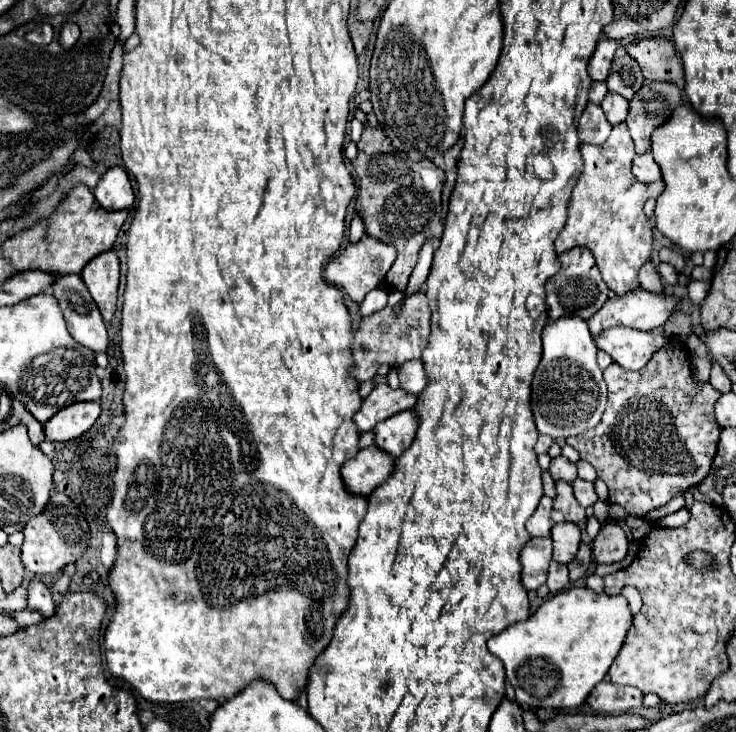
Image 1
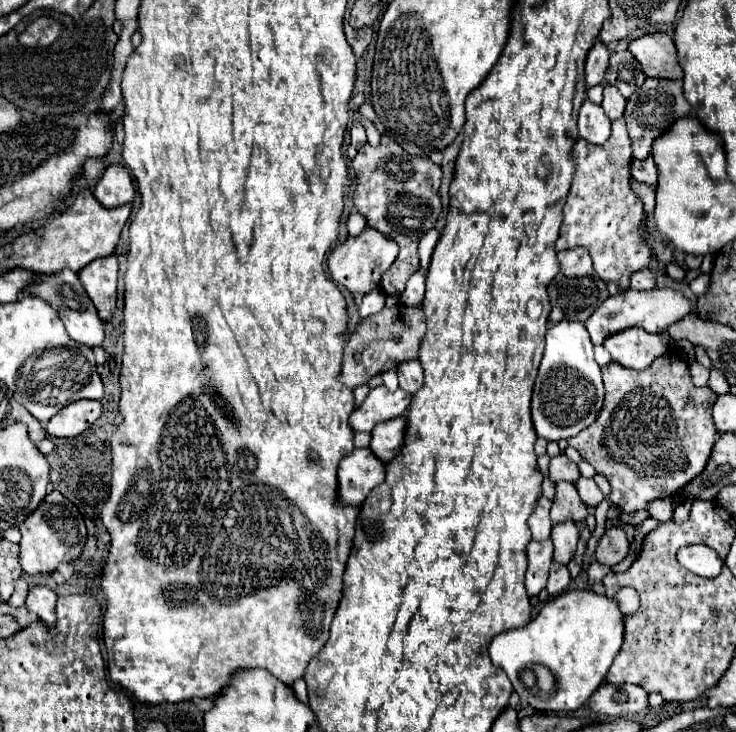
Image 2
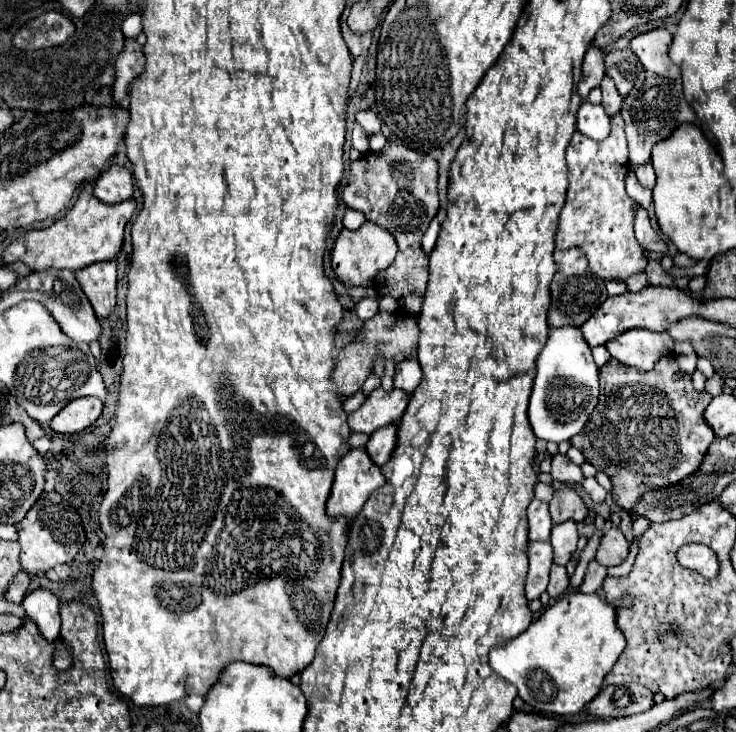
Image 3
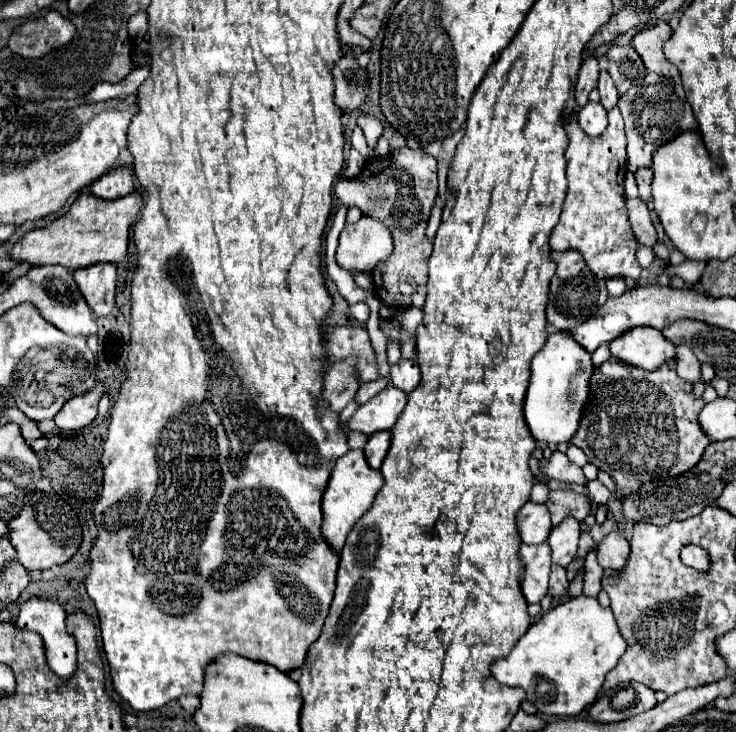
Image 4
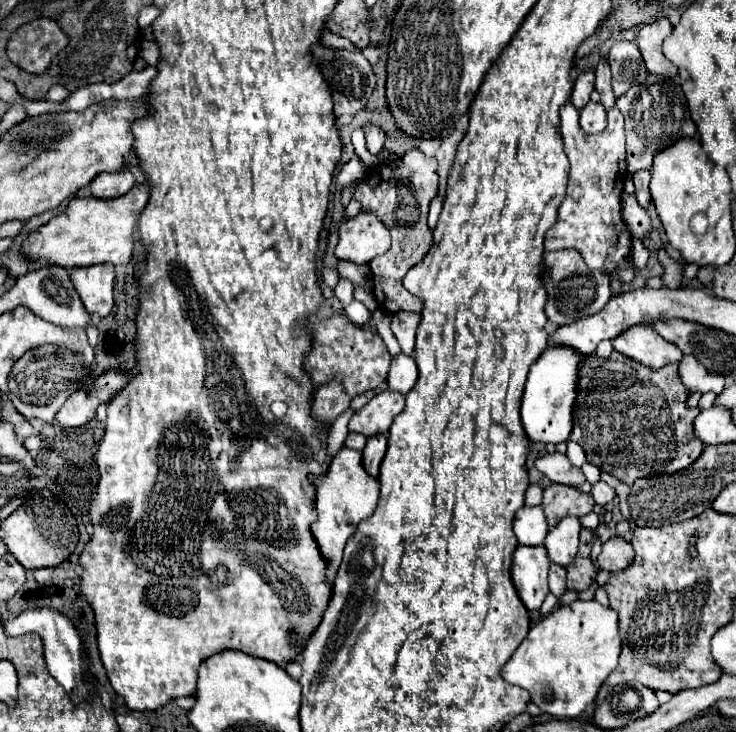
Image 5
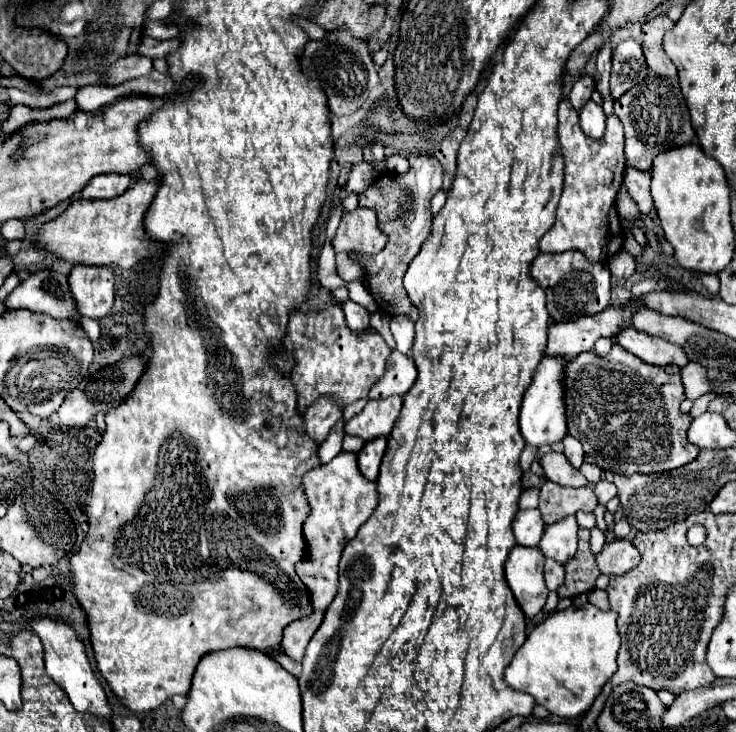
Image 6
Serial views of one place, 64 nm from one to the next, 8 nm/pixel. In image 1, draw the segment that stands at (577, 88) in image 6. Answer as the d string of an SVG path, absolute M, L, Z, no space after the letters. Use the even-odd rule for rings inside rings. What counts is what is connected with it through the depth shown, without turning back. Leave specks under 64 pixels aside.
M602 38L602 40L598 42L596 52L594 52L594 56L592 56L592 60L590 60L590 66L588 66L588 72L590 72L592 80L606 80L606 78L608 78L616 48L618 48L618 42L616 42L616 40Z

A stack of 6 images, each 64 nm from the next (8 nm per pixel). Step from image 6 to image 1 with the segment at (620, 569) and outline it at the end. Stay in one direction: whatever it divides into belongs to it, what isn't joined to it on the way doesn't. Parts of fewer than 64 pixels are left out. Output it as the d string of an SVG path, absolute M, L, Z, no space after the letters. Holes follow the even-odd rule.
M614 522L604 524L592 542L592 556L598 564L620 562L626 556L626 550L628 550L626 532Z

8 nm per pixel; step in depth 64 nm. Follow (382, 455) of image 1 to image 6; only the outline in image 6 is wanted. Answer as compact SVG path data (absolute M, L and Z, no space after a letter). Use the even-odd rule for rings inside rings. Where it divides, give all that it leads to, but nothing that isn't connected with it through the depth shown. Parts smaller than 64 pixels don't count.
M340 452L328 464L304 474L304 490L312 508L308 520L304 522L308 560L300 562L296 570L312 594L314 612L312 612L312 618L304 618L304 620L296 620L288 624L288 628L284 628L284 638L282 638L284 654L298 662L304 658L304 648L308 646L308 640L312 638L316 628L322 624L326 606L332 602L332 598L338 592L338 562L340 562L344 546L348 544L348 540L352 540L352 536L356 536L360 524L368 520L368 516L374 512L378 504L376 482L370 482L362 476L358 468L356 452Z

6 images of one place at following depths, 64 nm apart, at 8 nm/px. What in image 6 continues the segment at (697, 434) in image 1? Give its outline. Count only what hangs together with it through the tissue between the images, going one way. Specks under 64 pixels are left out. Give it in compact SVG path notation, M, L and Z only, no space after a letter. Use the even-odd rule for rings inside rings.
M616 346L616 364L612 364L608 358L596 356L594 352L584 352L570 360L566 366L568 434L582 442L586 460L592 462L592 456L602 458L602 470L612 470L624 476L670 472L690 464L698 456L700 448L688 442L686 436L692 416L680 412L680 402L684 398L686 396L678 366L646 364L620 346Z

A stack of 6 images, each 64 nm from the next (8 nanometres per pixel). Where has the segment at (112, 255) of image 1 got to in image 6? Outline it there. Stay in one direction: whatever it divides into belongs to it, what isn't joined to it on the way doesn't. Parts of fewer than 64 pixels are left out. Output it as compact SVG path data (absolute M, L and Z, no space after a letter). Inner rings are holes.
M74 266L68 274L80 314L104 318L114 304L114 270L110 266Z

